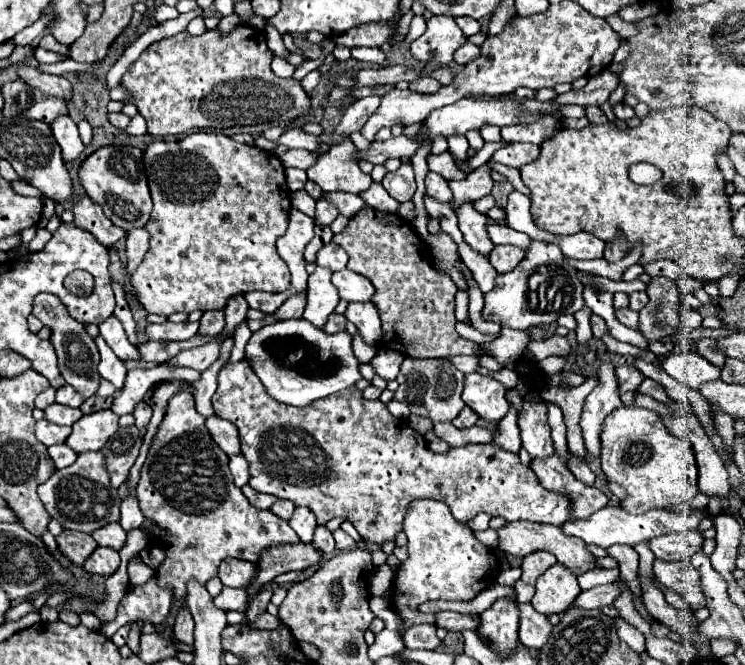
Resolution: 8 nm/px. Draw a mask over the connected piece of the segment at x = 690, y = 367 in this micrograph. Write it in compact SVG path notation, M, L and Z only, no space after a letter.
M686 350L686 352L668 356L662 362L662 370L666 370L666 374L670 374L678 382L690 386L692 390L698 390L704 382L720 378L720 368L712 366L696 350Z

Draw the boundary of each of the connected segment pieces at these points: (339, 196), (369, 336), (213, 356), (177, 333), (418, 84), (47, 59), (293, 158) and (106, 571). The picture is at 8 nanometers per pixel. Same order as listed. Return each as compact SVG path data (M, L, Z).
M344 192L324 194L322 198L326 198L326 200L334 202L334 204L338 206L340 214L342 214L342 216L346 216L346 218L352 218L354 214L358 214L358 212L366 206L366 202L364 202L360 196L354 196L354 194L344 194Z
M350 302L344 316L348 318L348 322L352 322L358 328L366 344L380 346L380 328L382 326L376 314L376 306L372 306L372 302L364 302L364 304Z
M210 342L210 344L204 344L200 348L184 350L184 352L176 354L172 360L168 360L168 364L170 366L186 366L186 368L194 368L198 372L204 372L210 364L214 364L218 360L220 344L222 342Z
M164 322L164 324L150 324L146 328L146 334L150 336L150 340L186 340L192 338L192 334L198 332L198 322L182 322L182 324L174 324L174 322Z
M416 78L414 82L410 82L410 88L420 94L434 94L434 92L438 92L440 82L434 78Z
M40 46L34 50L34 58L36 58L40 64L52 64L52 62L60 62L60 60L66 60L66 58L62 58L60 54L48 52L48 50L40 48Z
M286 150L284 154L280 154L280 162L288 168L288 166L294 166L294 168L308 168L308 162L316 162L316 154L314 152L308 152L308 150Z
M100 546L84 562L84 570L90 574L96 574L96 576L110 576L116 572L118 566L120 566L118 552L112 548L100 548Z

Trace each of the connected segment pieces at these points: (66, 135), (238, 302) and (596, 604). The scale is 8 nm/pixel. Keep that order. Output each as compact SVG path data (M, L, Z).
M70 116L56 118L56 122L52 124L52 134L62 148L62 158L66 164L74 162L82 154L84 144L78 136L78 126L70 120Z
M238 294L236 298L230 298L228 300L228 306L226 306L226 326L222 330L224 336L232 336L234 334L234 328L246 320L246 310L248 310L248 302L242 294Z
M604 584L604 586L596 586L592 590L584 590L580 592L580 596L574 600L572 606L578 606L578 608L602 608L602 606L608 606L608 604L614 604L614 600L622 594L622 588L618 584Z

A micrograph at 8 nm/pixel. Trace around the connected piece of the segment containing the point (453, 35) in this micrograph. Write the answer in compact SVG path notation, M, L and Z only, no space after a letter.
M432 16L426 32L412 42L412 56L420 62L436 62L448 66L452 54L466 42L458 24L448 16Z

